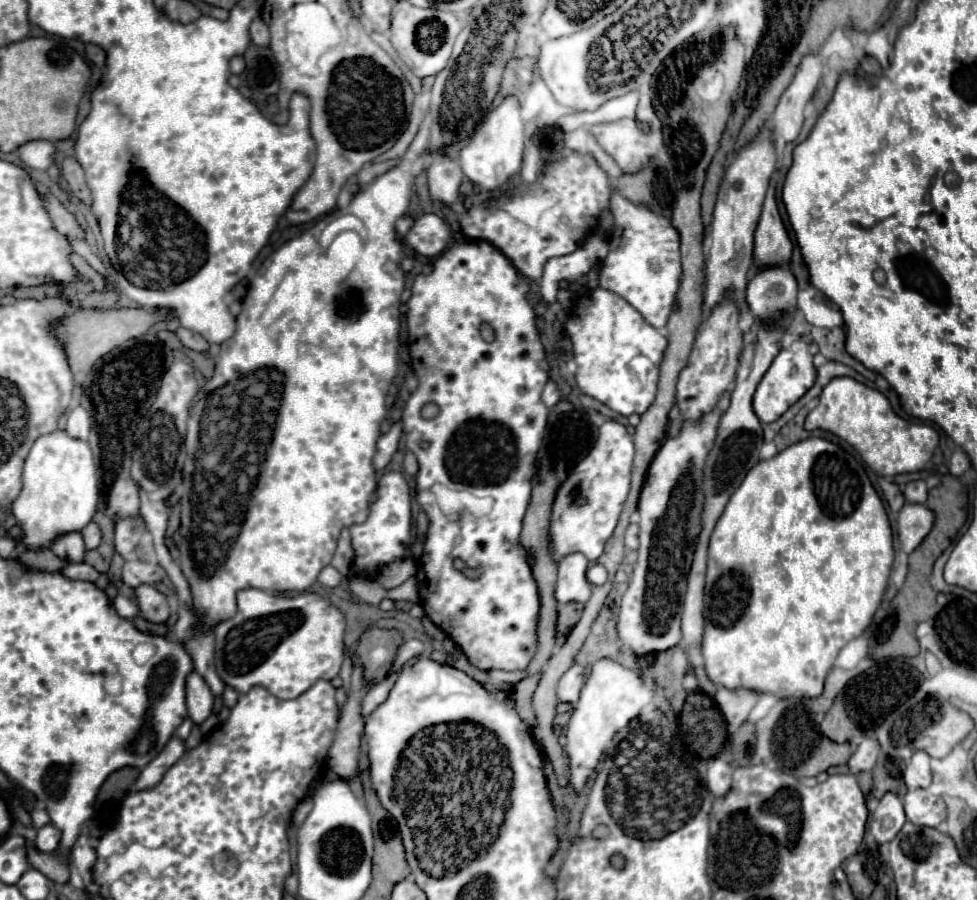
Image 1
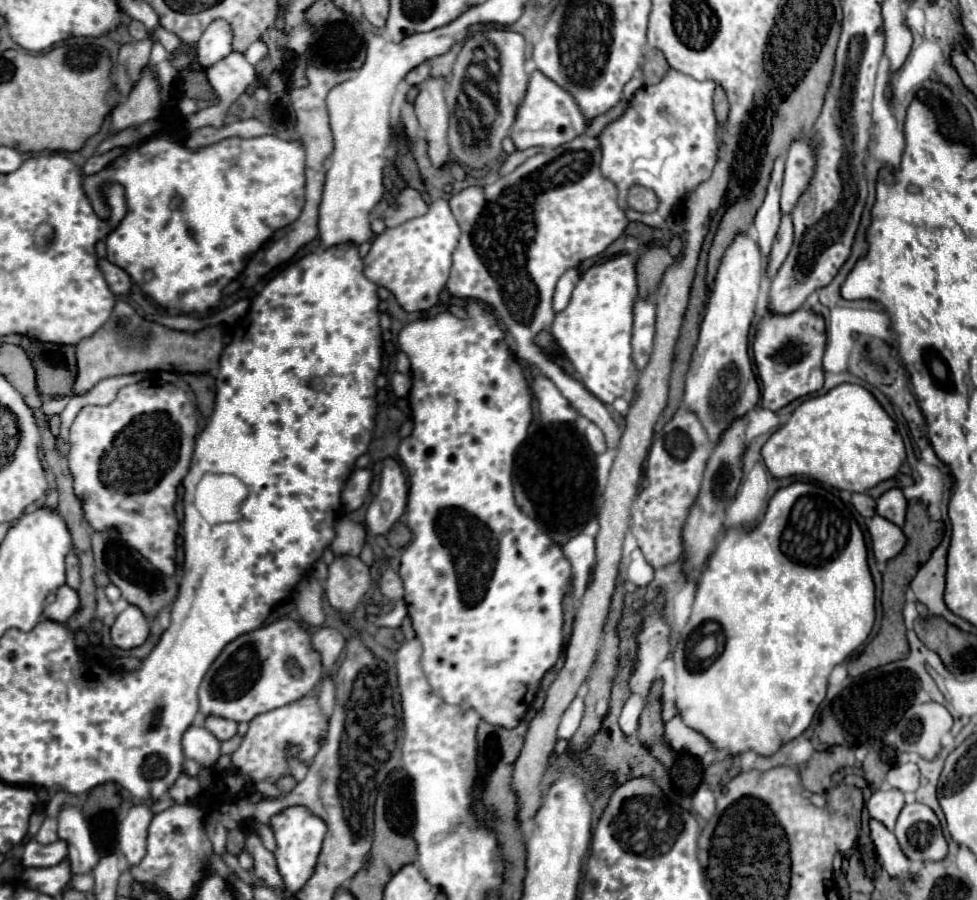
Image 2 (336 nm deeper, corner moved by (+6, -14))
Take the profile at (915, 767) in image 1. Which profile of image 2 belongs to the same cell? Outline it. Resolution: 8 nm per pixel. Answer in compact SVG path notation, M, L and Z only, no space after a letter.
M906 763L894 767L886 775L886 787L898 789L902 793L914 793L920 787L920 771L916 763Z

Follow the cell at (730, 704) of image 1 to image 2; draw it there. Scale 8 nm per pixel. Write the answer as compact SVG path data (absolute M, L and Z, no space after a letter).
M680 715L672 717L666 723L664 739L670 743L672 749L676 749L676 751L684 749L684 751L696 755L704 767L708 767L718 757L718 749L700 731L694 731L690 727L686 727L682 723Z

